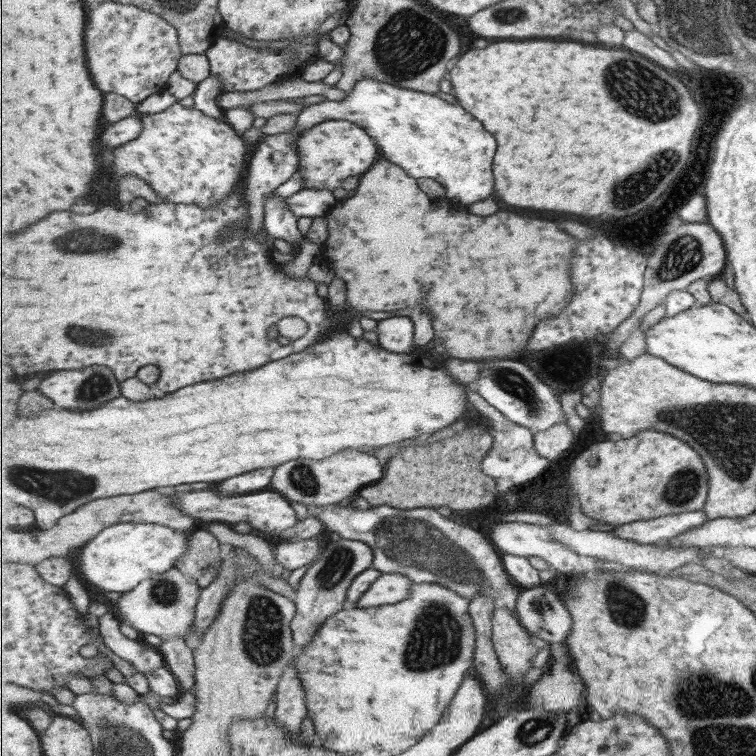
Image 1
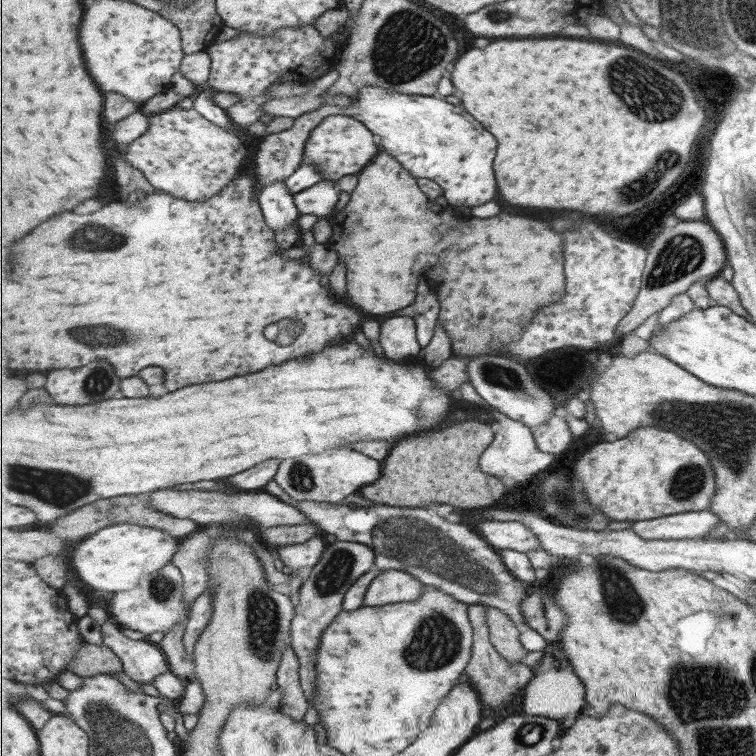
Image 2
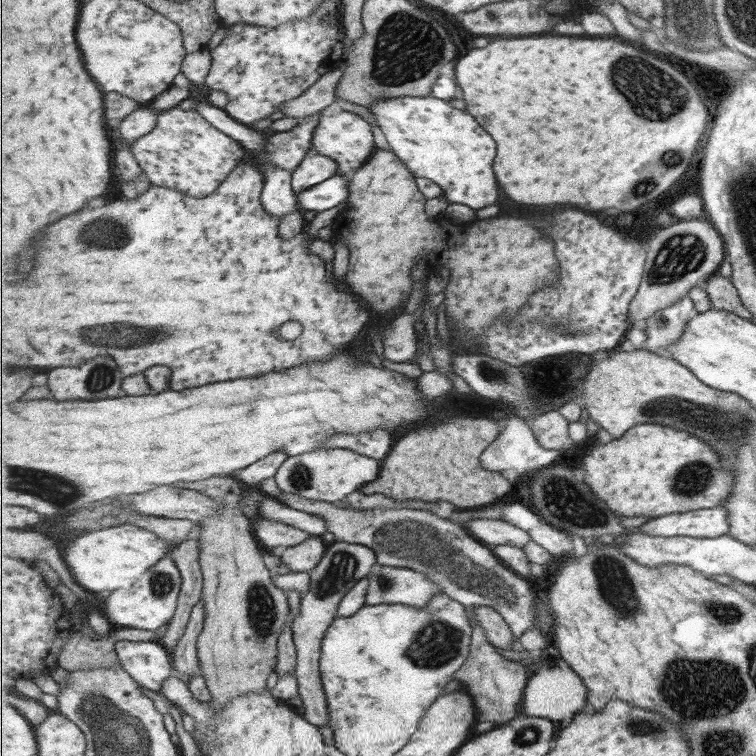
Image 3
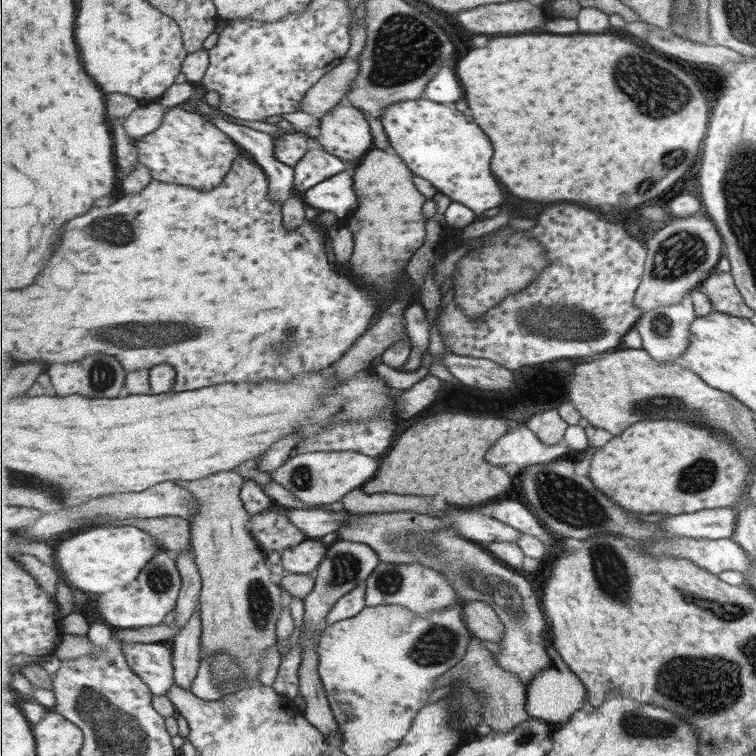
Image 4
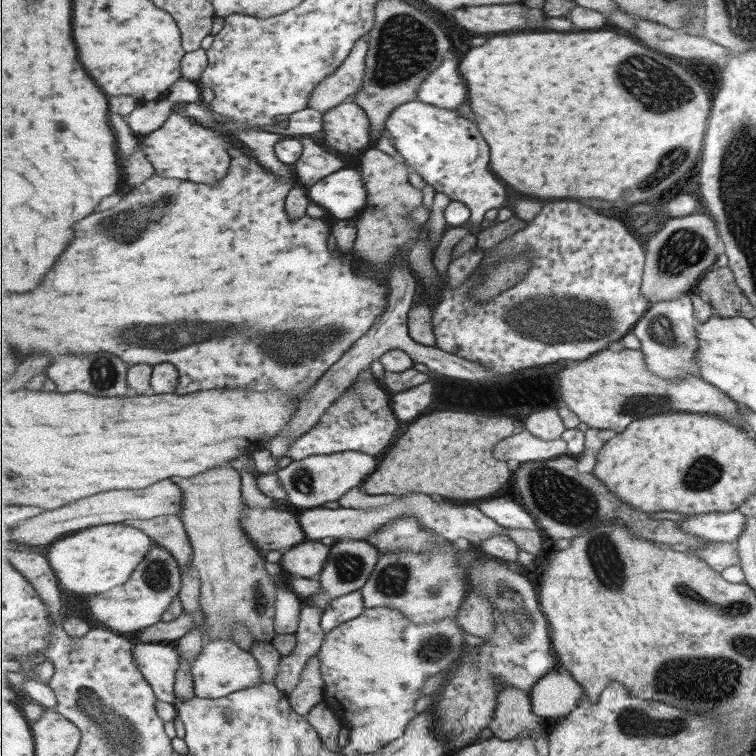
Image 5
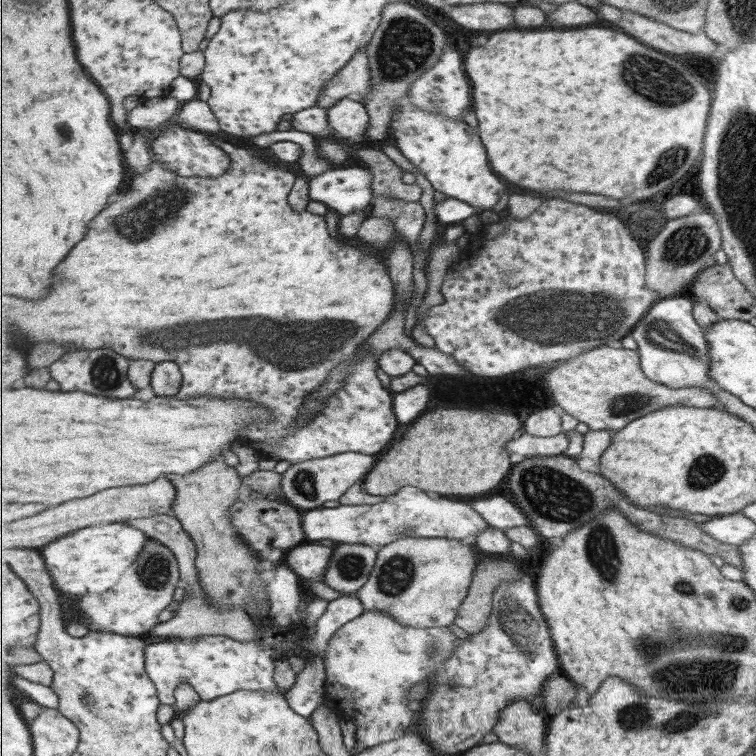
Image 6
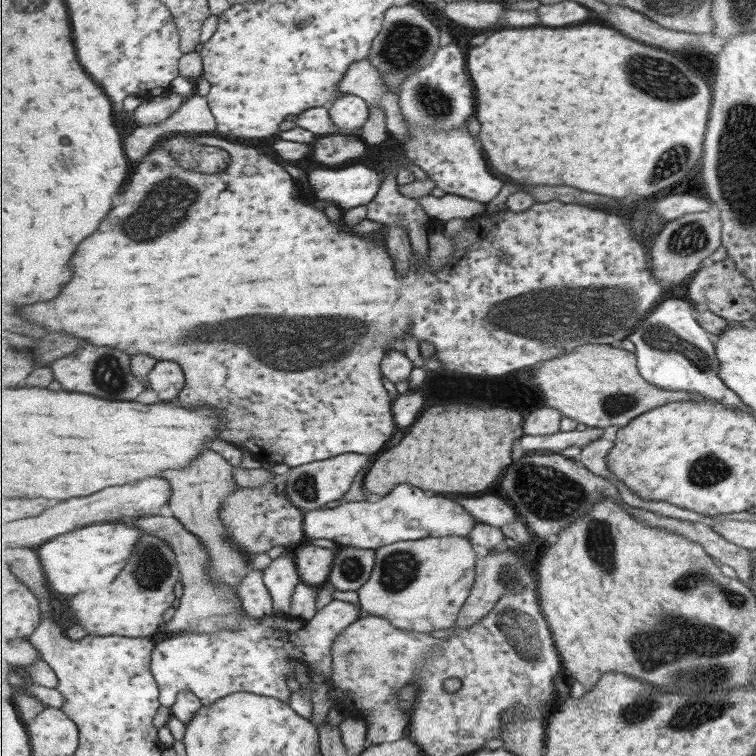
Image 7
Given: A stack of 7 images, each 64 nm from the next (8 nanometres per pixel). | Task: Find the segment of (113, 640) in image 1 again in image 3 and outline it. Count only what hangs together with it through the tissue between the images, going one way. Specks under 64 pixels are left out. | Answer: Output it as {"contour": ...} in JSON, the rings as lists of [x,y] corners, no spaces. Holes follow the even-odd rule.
{"contour":[[[117,640],[116,651],[133,680],[161,693],[161,686],[175,674],[173,658],[159,641],[131,642]]]}

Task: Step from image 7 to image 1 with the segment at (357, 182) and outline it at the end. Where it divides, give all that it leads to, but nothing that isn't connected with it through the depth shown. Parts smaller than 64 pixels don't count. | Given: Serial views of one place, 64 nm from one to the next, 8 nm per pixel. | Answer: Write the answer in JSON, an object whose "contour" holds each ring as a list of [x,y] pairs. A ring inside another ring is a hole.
{"contour":[[[309,187],[286,198],[285,201],[297,217],[325,218],[329,211],[340,205],[340,201],[335,198],[332,190],[309,189]]]}

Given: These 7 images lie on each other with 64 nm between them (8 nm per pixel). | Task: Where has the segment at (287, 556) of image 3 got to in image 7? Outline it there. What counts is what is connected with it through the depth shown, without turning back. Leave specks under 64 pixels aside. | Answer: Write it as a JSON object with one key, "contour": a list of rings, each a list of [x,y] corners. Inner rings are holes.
{"contour":[[[307,542],[296,550],[297,570],[302,582],[312,588],[326,584],[333,568],[336,554],[331,550],[312,546]]]}

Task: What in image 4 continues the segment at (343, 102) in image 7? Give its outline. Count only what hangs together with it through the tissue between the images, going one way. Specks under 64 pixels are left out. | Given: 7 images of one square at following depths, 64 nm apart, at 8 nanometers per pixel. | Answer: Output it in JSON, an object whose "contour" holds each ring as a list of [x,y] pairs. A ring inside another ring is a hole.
{"contour":[[[354,104],[329,111],[320,117],[319,126],[314,144],[343,159],[349,167],[355,168],[355,162],[375,148],[369,120]]]}

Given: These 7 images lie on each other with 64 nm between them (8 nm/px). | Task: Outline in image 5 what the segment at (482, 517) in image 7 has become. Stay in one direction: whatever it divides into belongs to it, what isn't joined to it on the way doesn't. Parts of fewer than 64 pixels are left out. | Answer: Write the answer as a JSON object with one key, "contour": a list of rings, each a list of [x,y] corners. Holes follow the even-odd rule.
{"contour":[[[495,498],[495,500],[485,500],[485,502],[475,502],[479,510],[495,519],[505,528],[516,529],[540,529],[536,518],[525,510],[525,507],[518,501],[509,498]]]}

